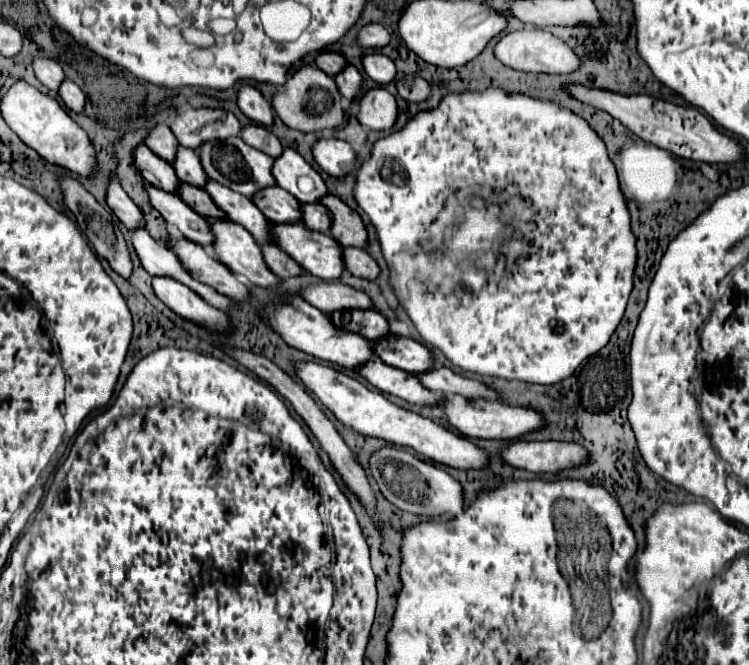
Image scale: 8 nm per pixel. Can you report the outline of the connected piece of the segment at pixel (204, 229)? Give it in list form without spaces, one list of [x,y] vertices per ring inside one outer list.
[[[146,183],[146,191],[150,195],[152,207],[156,207],[168,225],[176,227],[182,237],[186,237],[192,243],[198,243],[202,247],[210,247],[214,243],[212,229],[208,221],[192,211],[178,195],[168,195],[166,191],[156,191],[156,187]]]

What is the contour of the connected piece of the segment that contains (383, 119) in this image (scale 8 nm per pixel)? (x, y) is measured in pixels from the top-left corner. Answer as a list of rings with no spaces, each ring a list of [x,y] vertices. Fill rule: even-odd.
[[[382,87],[368,91],[360,99],[358,121],[372,131],[392,131],[398,119],[396,99]]]

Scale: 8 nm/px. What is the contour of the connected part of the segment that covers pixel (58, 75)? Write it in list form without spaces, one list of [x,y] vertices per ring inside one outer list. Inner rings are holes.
[[[36,57],[36,59],[34,59],[34,71],[36,71],[38,81],[40,81],[44,87],[48,87],[52,93],[58,93],[62,81],[66,79],[62,67],[60,67],[56,61],[52,61],[52,59]]]

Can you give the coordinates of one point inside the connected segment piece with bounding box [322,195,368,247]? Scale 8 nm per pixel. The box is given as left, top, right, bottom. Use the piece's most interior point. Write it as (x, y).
(347, 226)

